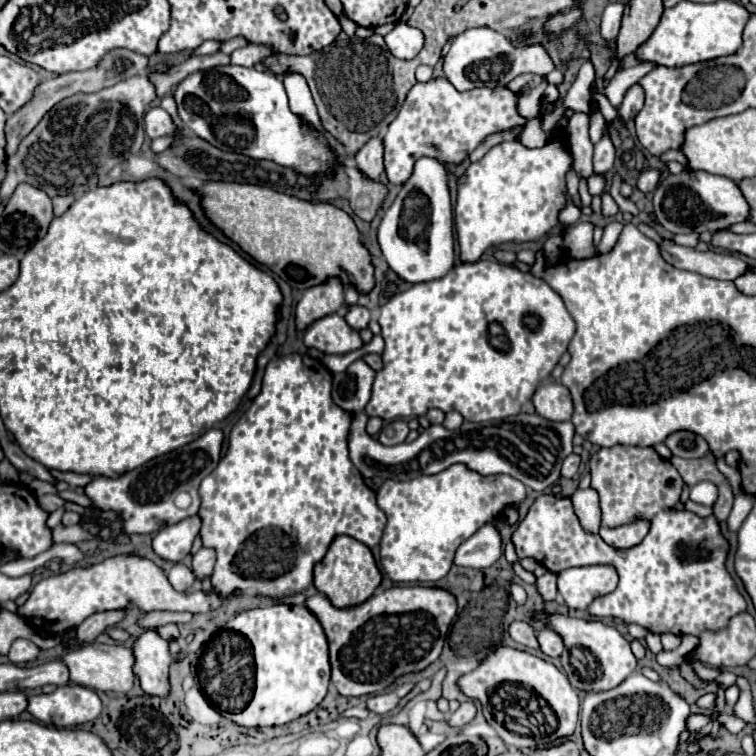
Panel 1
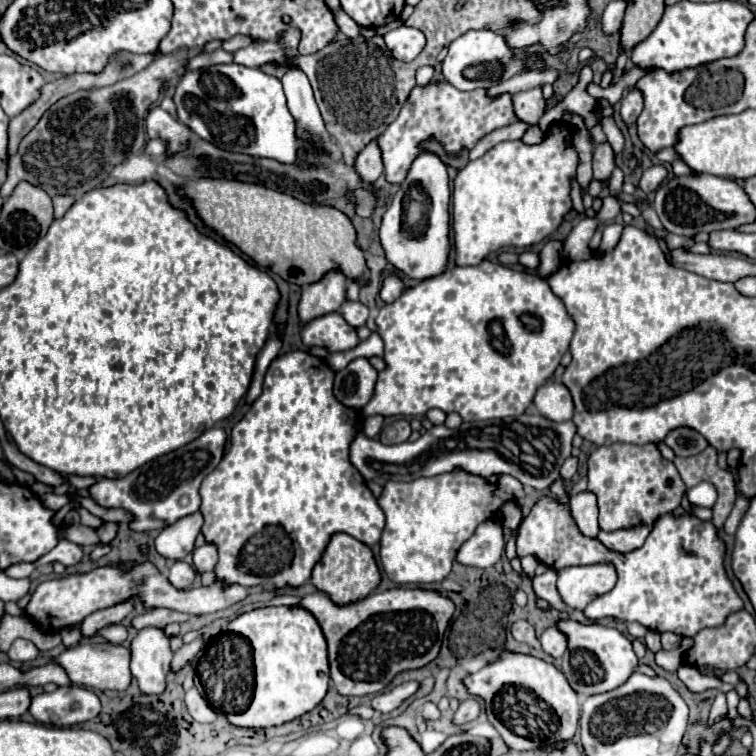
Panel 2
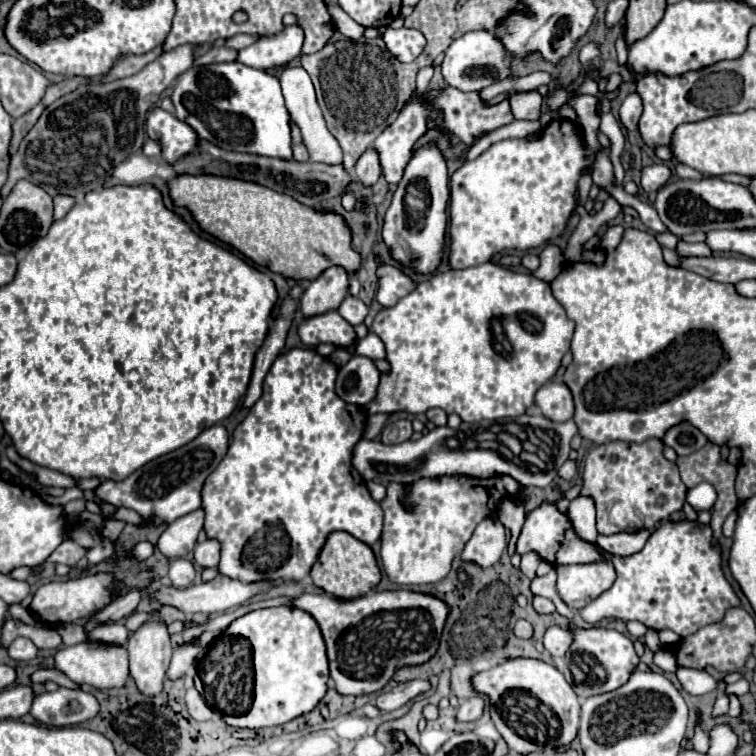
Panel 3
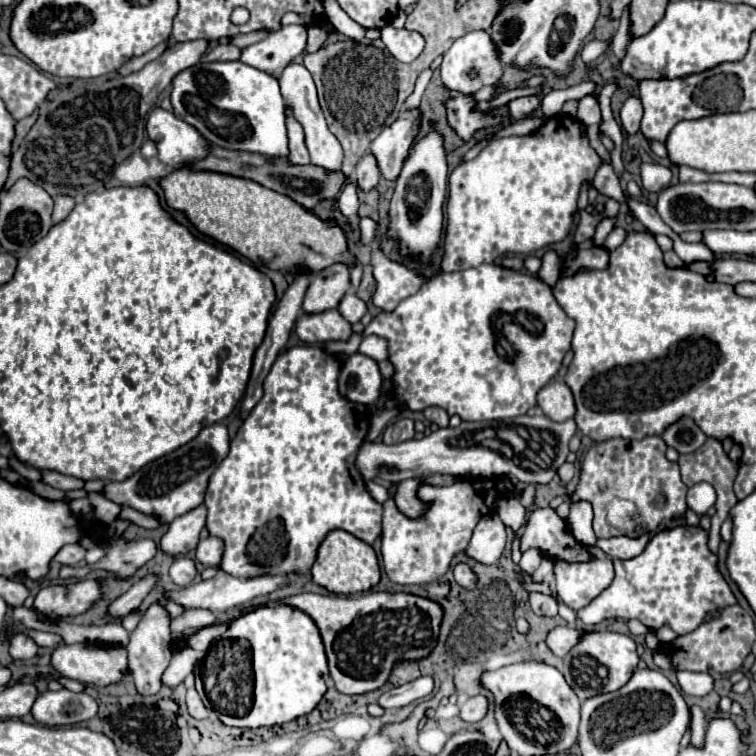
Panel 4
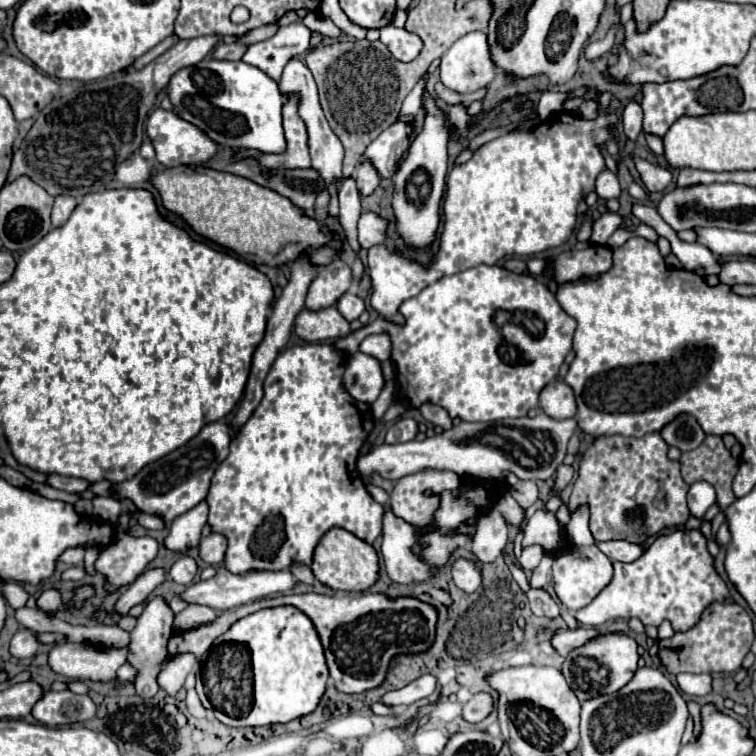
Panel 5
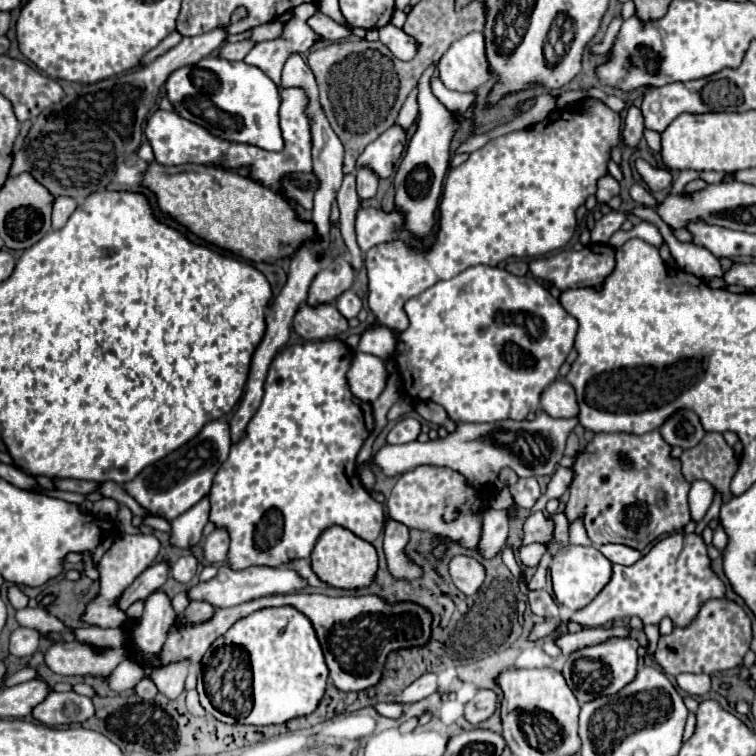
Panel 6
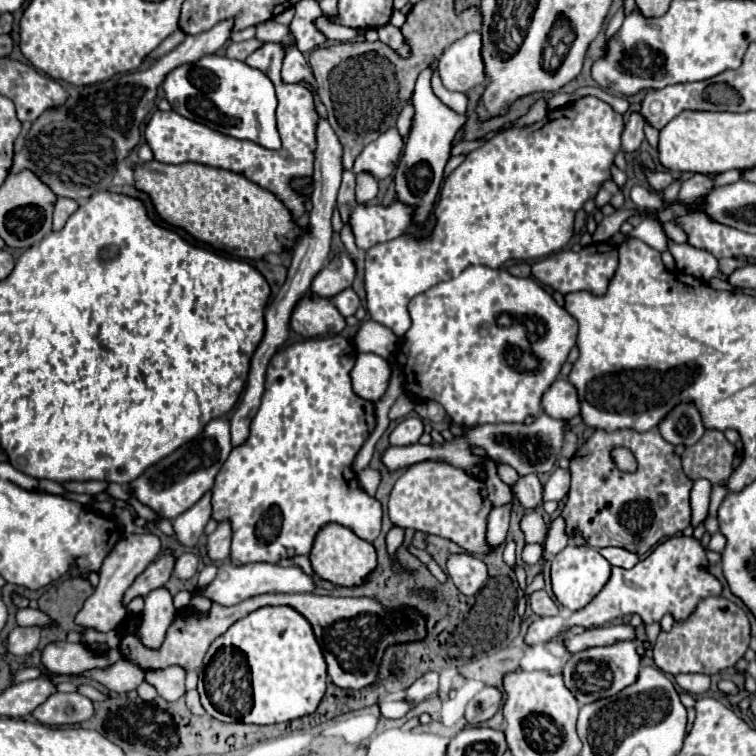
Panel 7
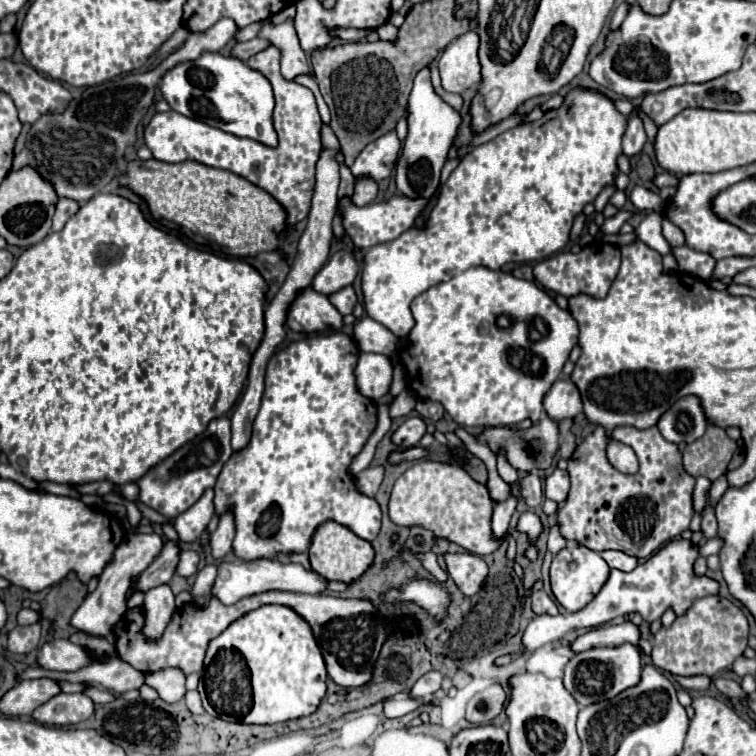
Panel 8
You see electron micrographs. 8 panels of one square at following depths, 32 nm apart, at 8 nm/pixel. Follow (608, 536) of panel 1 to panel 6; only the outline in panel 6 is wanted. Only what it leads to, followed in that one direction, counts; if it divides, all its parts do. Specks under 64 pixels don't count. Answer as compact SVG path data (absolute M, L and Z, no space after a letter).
M602 544L602 546L600 546L600 552L602 552L610 562L614 562L614 564L624 564L624 566L634 564L634 562L642 556L640 550L636 550L636 548L632 548L632 546L626 546L626 544Z

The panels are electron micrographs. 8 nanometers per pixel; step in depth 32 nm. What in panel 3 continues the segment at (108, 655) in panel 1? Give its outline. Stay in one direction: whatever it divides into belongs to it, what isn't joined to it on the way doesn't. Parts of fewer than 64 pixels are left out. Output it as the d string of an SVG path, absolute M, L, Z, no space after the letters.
M80 642L76 646L62 648L54 656L54 666L62 670L72 682L78 686L92 686L98 690L106 688L122 688L126 686L130 672L128 672L128 652L124 646L114 646L114 644L104 644L104 642Z

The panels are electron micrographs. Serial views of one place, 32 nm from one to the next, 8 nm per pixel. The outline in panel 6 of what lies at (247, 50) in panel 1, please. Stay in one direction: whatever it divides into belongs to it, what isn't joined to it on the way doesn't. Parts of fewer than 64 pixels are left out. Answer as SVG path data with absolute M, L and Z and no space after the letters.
M300 4L300 8L294 8L294 18L284 26L282 34L274 40L258 42L244 58L246 64L260 68L264 74L268 74L280 88L280 74L282 68L292 54L304 54L312 48L320 36L306 24L308 16L316 14L318 6L314 4Z

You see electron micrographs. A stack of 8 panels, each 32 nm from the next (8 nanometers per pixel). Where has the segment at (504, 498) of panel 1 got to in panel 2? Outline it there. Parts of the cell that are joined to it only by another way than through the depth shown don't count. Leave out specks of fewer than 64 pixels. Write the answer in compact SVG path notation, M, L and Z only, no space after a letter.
M454 468L440 476L432 478L416 478L412 482L386 482L382 494L378 496L378 504L386 514L386 526L380 540L380 560L388 578L396 584L424 584L424 582L440 582L448 576L456 552L468 536L486 520L498 516L498 510L506 502L518 502L524 498L524 486L506 474L496 476L496 482L488 478L470 474L462 468Z

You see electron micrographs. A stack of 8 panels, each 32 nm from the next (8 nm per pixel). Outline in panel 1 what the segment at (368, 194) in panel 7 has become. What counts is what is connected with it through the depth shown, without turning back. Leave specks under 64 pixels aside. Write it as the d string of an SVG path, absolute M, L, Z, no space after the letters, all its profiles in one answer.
M374 136L372 140L368 140L368 144L364 144L354 160L358 164L358 168L368 176L368 178L378 178L382 172L384 172L384 162L382 162L382 156L384 156L384 144L382 144L382 138L380 136Z

